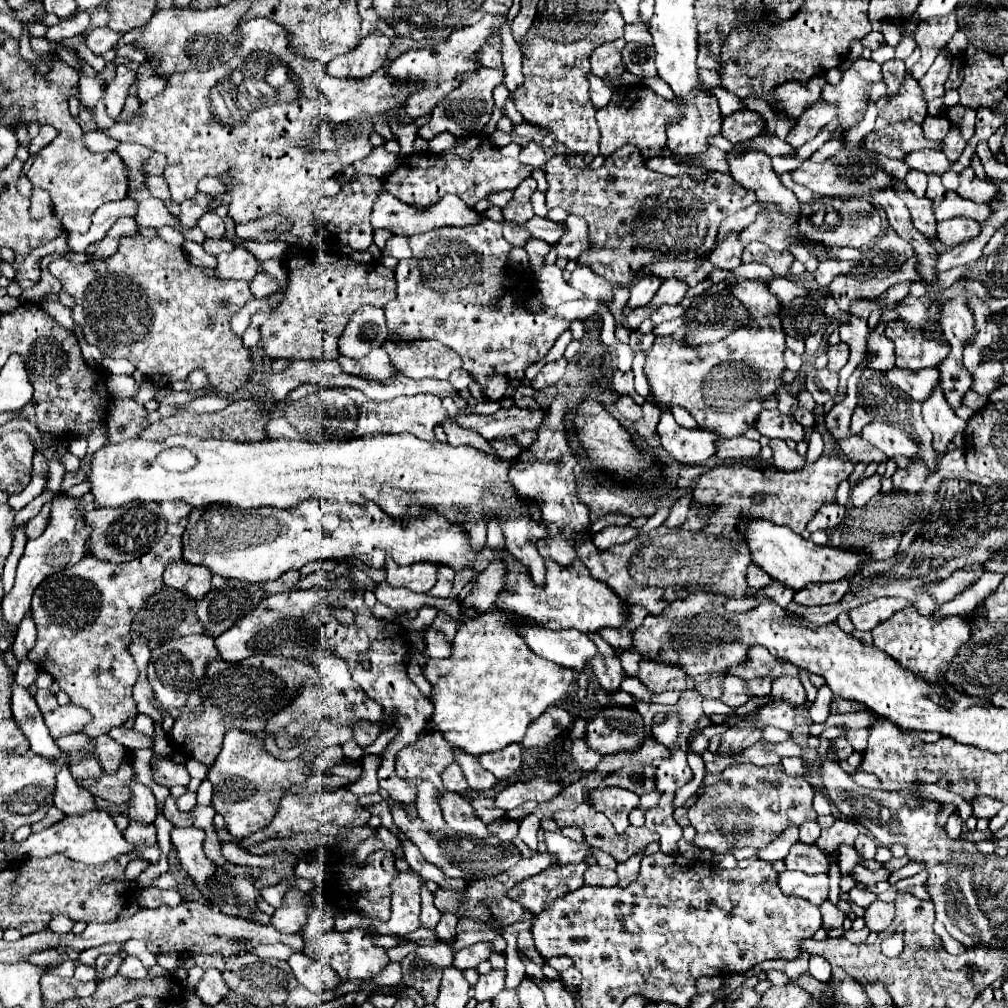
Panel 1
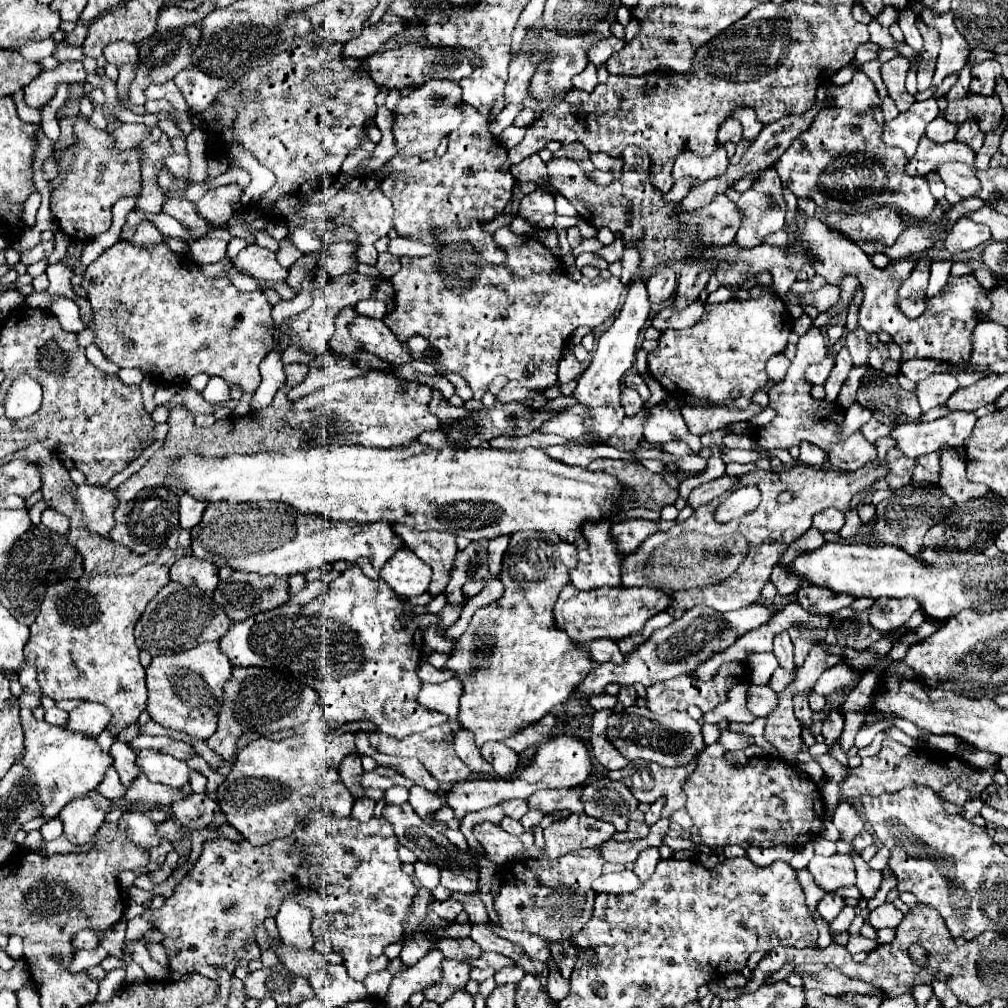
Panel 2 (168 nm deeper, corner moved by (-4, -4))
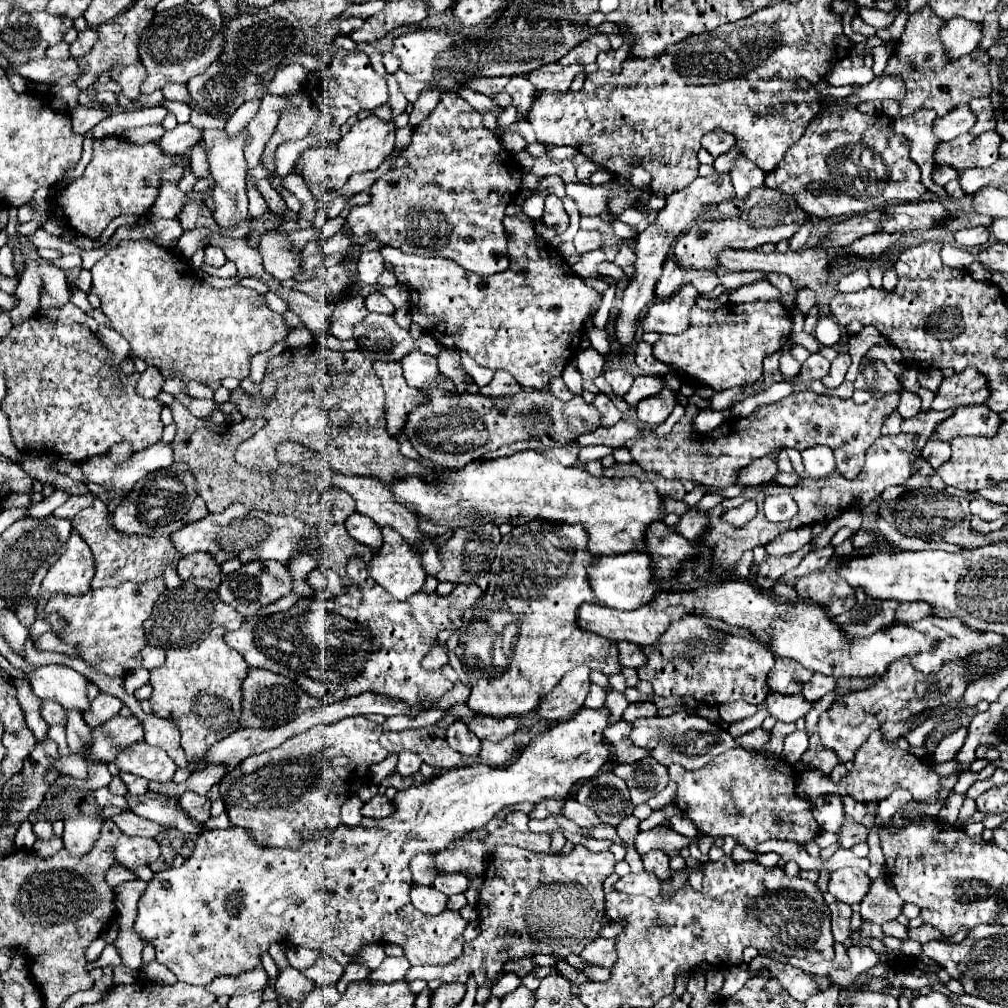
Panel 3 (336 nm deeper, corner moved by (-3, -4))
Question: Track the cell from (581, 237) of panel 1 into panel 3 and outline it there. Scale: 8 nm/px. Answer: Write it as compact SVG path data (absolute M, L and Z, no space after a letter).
M619 243L619 247L621 247L621 251L619 251L615 263L617 263L619 267L623 267L623 265L633 265L636 261L634 252L631 251L629 247L625 247L623 243Z

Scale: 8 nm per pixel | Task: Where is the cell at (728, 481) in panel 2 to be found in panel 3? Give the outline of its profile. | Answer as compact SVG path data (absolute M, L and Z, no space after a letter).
M779 453L765 455L759 461L753 461L745 471L741 471L741 483L739 485L761 485L767 481L773 481L777 475L777 457Z

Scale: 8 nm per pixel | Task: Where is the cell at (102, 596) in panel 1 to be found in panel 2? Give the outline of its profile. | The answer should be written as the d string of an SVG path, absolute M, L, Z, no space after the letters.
M166 547L160 551L154 563L144 565L134 575L82 575L78 579L62 579L50 583L40 605L40 613L30 625L30 639L24 647L24 657L30 659L38 671L38 683L42 691L54 701L80 699L106 705L106 709L112 713L112 721L106 729L112 735L118 735L122 729L136 723L140 713L146 711L148 693L144 683L144 667L138 661L140 649L134 643L134 625L138 623L146 605L158 595L162 587L168 585L168 569L184 555L188 555L188 549L184 547L174 551Z

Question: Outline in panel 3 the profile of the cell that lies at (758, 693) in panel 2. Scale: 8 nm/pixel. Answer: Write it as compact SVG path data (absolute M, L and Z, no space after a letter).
M771 693L765 699L765 703L769 707L769 713L775 715L779 721L785 721L785 723L795 723L797 719L805 717L813 705L811 701L807 701L803 697L803 693L797 693L797 695Z

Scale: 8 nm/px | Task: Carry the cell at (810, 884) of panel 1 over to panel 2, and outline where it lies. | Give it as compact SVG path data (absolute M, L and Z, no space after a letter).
M826 893L822 899L820 899L820 903L818 903L818 911L820 911L820 915L826 919L826 921L834 921L834 917L840 913L840 909L844 907L844 901L842 901L842 897L838 897L836 893Z

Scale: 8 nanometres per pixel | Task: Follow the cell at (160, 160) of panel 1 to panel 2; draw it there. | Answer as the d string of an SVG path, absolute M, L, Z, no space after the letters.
M164 165L162 167L162 171L158 173L158 185L160 187L164 187L164 189L184 189L184 187L188 187L188 183L182 183L182 181L178 181L178 179L174 179L172 175L170 175L170 171L168 171L168 167Z

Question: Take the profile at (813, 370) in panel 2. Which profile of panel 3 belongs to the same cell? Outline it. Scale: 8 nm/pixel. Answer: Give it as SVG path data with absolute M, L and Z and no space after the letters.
M815 353L815 355L809 355L809 359L803 363L801 367L801 381L809 381L809 379L823 379L827 373L829 373L829 361Z

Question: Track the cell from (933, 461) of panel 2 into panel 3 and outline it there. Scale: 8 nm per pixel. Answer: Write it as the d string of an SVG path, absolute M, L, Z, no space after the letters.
M935 437L927 441L927 445L923 447L923 459L931 463L931 467L939 467L943 465L951 455L951 447L949 447L949 441L937 441Z

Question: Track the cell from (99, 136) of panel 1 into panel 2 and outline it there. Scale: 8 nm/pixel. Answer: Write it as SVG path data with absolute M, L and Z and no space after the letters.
M118 125L110 131L110 135L114 137L116 149L126 151L126 149L134 149L146 137L146 127L144 125Z

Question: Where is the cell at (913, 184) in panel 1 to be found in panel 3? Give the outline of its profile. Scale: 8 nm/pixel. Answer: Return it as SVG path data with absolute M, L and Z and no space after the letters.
M941 165L941 167L939 167L939 171L935 171L933 175L935 175L935 179L937 179L937 183L939 183L939 185L945 185L947 181L951 181L951 179L957 179L957 177L959 177L959 173L955 171L955 167L949 167L949 165Z

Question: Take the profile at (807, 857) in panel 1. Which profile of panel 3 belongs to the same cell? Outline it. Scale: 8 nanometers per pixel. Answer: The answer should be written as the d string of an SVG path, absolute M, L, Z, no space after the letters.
M845 867L845 869L831 873L829 893L847 905L855 905L855 903L859 905L863 897L869 893L871 883L873 881L867 873L853 869L853 867Z

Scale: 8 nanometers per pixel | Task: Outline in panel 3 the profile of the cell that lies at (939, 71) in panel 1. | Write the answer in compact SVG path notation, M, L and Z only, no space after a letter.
M953 17L939 33L949 59L957 59L961 55L971 53L983 37L981 23L973 23L963 17Z

